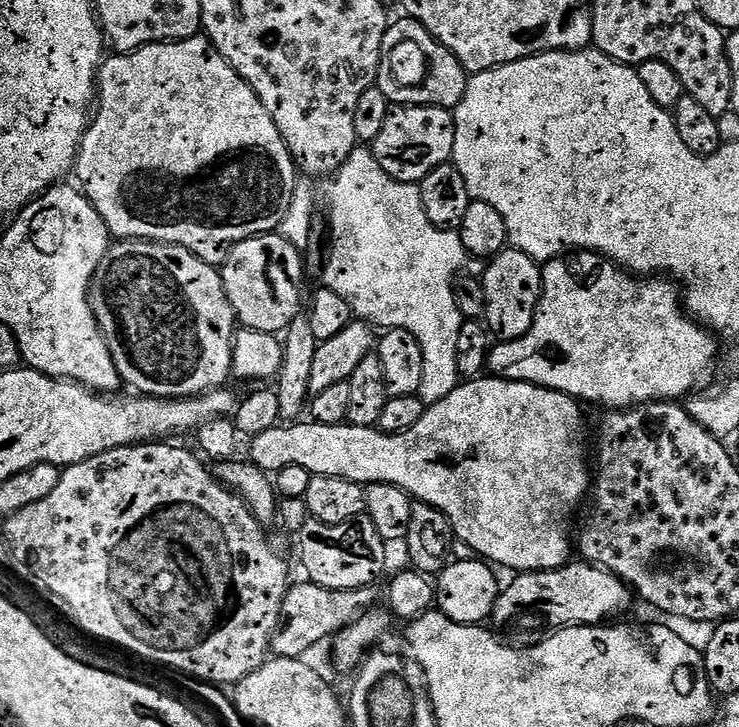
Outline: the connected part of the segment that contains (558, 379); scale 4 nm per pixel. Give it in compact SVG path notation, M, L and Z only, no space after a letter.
M574 252L559 260L550 260L543 265L540 277L544 285L540 291L540 301L534 314L534 322L526 334L517 340L505 340L497 343L488 353L487 371L493 377L505 380L521 380L527 384L536 384L540 388L549 388L555 392L565 392L577 402L589 400L592 404L605 404L608 410L623 410L638 404L650 404L653 400L683 401L697 390L707 389L712 375L716 372L717 337L708 328L701 326L696 320L686 315L682 307L682 296L675 283L664 278L637 278L633 273L623 269L611 260L605 260L596 252Z

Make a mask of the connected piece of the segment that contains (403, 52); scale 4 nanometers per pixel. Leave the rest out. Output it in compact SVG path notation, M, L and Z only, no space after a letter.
M411 18L389 23L382 38L382 58L376 75L376 84L386 98L396 106L421 104L431 108L455 110L466 94L469 73L454 58L446 46L442 46L422 26Z

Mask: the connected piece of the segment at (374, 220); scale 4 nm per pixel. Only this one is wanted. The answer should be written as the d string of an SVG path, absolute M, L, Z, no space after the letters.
M357 147L327 184L332 249L324 268L323 287L334 290L338 298L345 300L357 321L380 330L401 328L414 334L424 355L422 386L418 395L425 405L442 402L442 398L453 392L462 380L458 374L458 330L462 330L466 321L456 305L455 283L470 257L466 246L462 246L459 231L434 226L430 218L426 218L426 210L422 210L419 187L390 178L367 147Z

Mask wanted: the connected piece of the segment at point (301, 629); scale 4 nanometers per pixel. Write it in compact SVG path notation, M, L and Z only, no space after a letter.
M303 582L304 584L293 583L288 589L286 598L282 602L282 610L280 611L280 626L278 631L272 636L272 646L270 649L273 657L281 660L299 660L307 657L307 652L311 648L316 648L320 643L331 641L337 632L340 632L346 626L350 626L365 612L373 611L377 607L376 604L376 588L367 584L361 588L354 590L330 590L323 588L311 582Z

